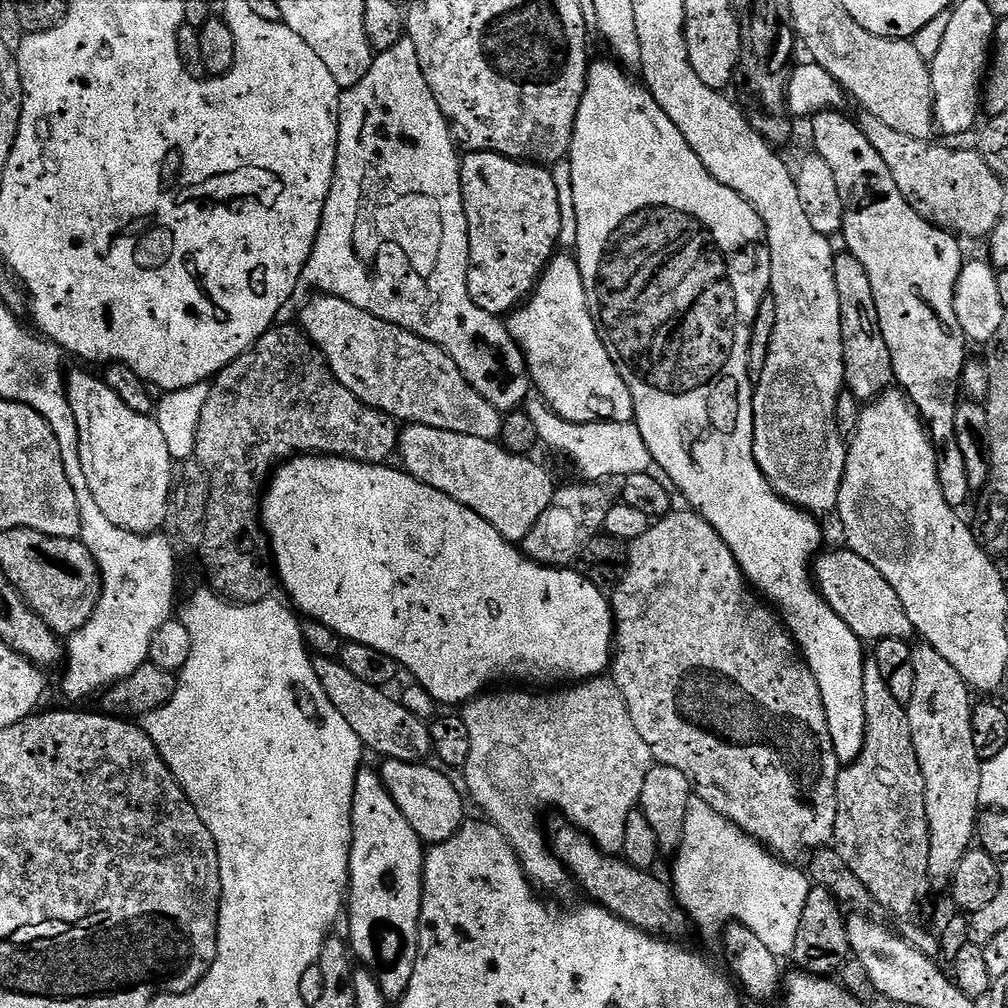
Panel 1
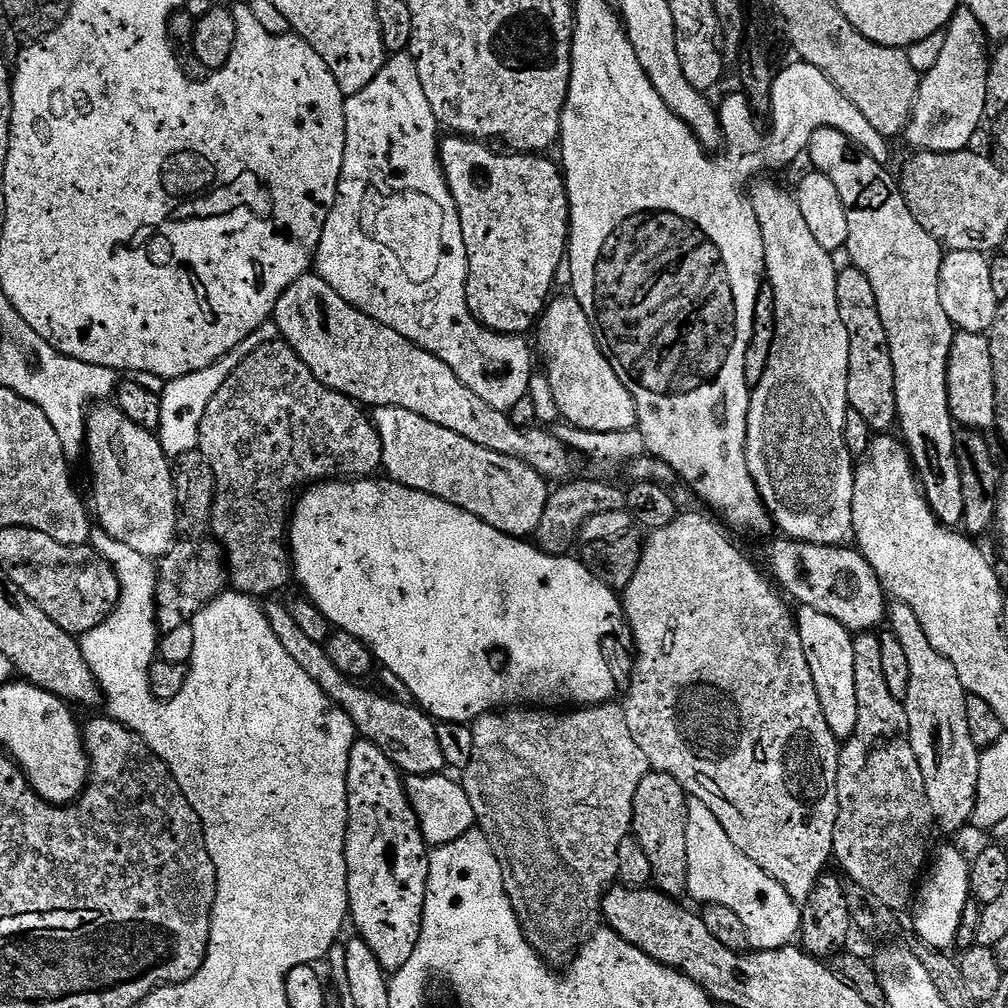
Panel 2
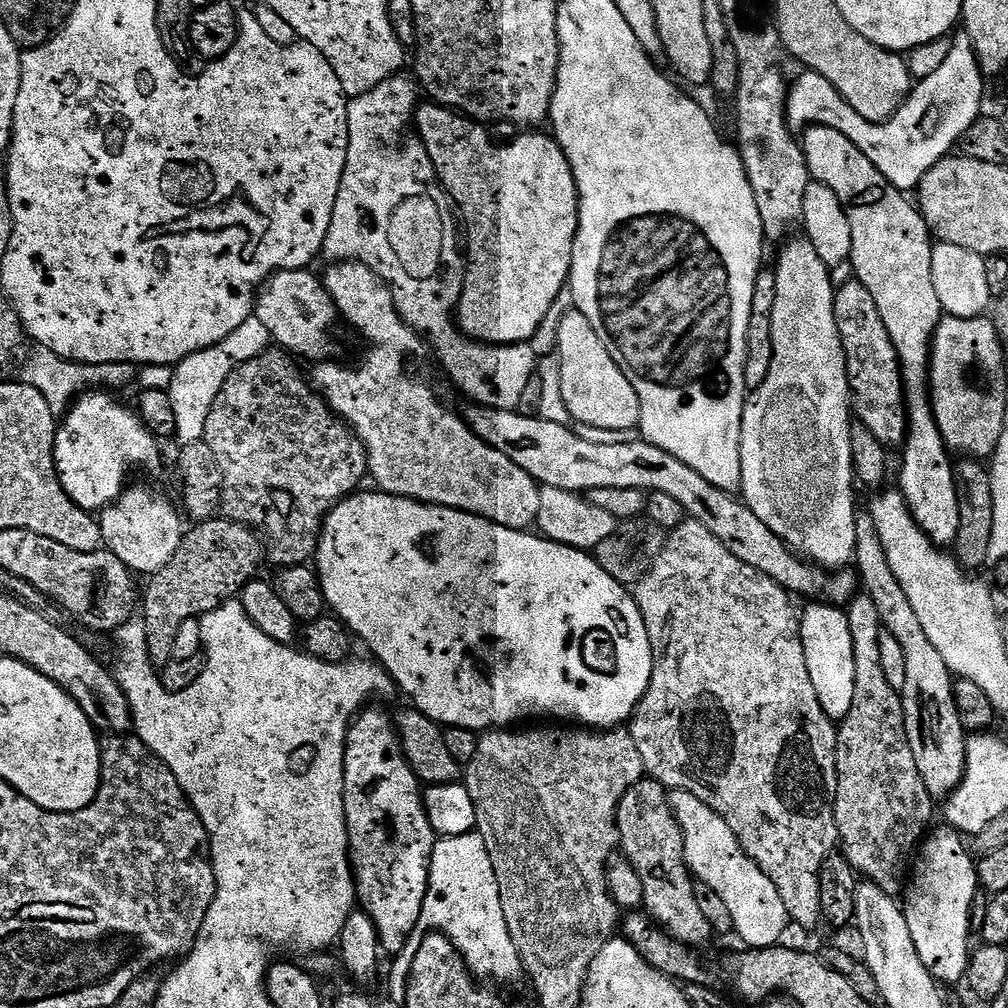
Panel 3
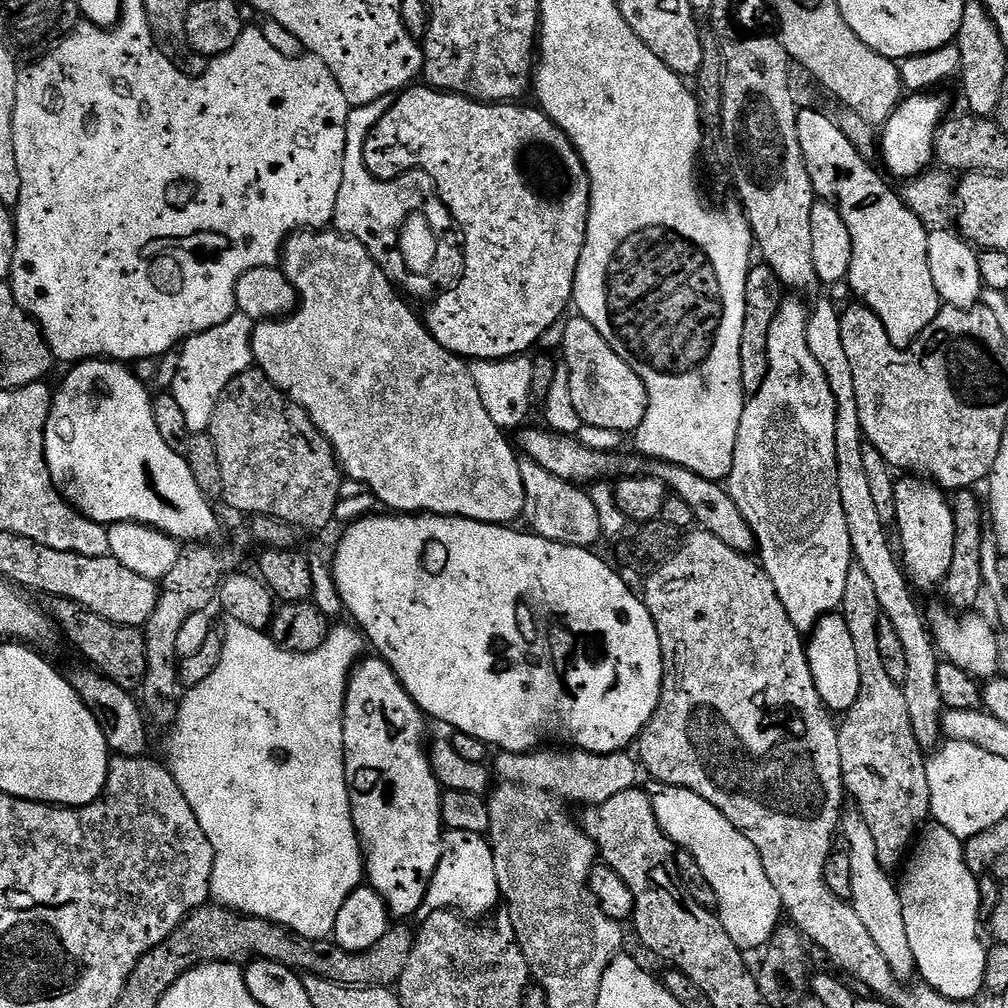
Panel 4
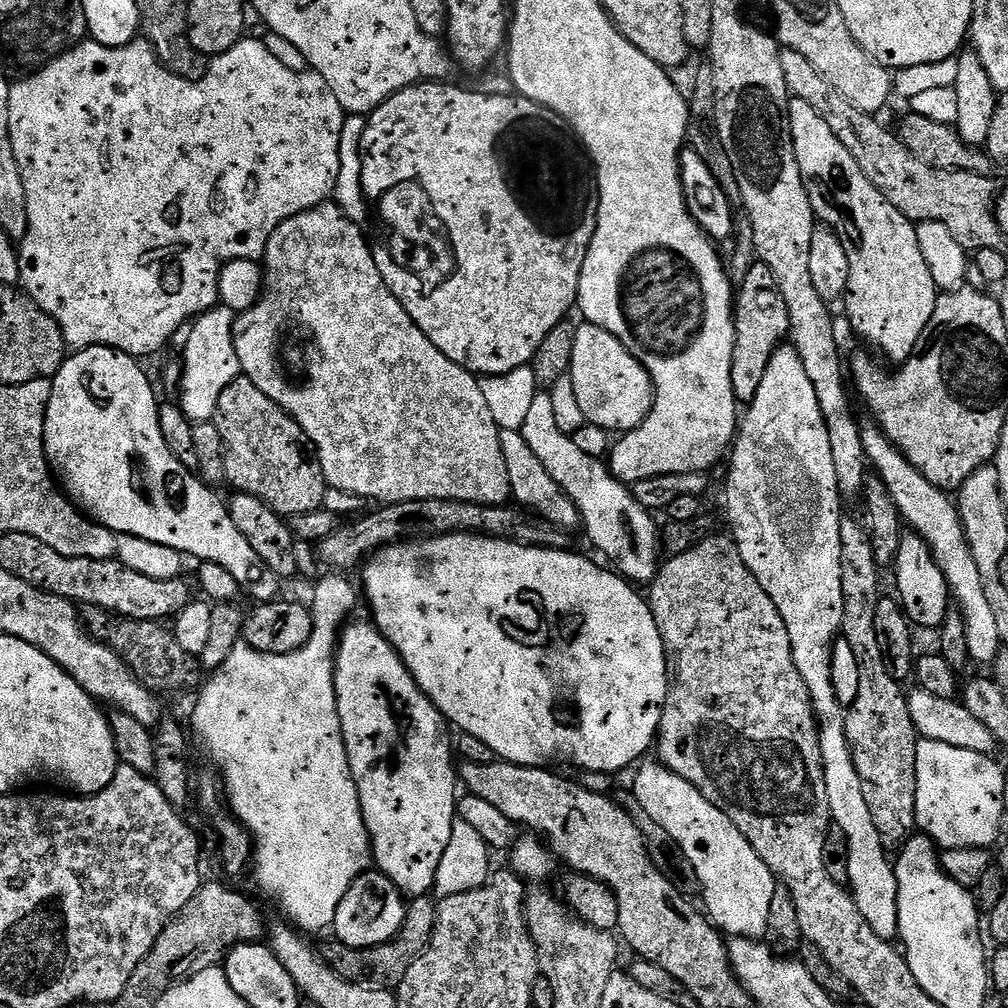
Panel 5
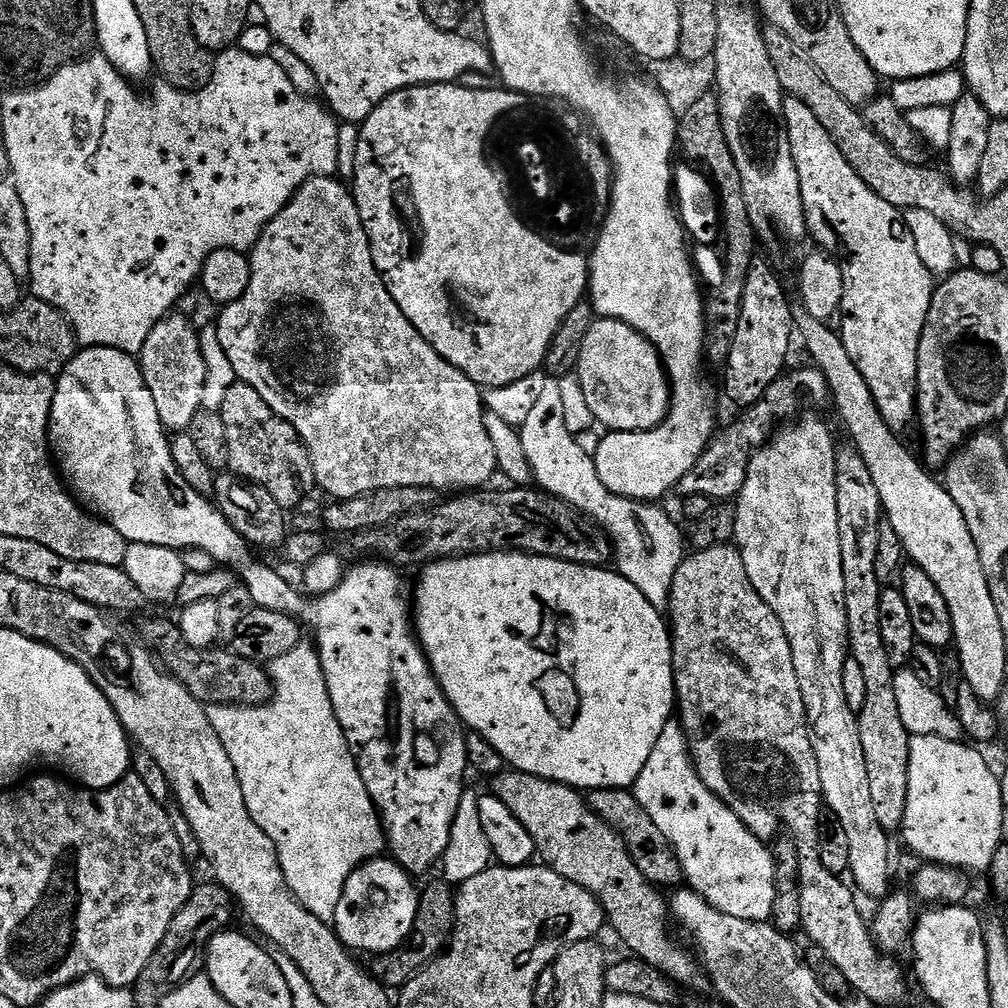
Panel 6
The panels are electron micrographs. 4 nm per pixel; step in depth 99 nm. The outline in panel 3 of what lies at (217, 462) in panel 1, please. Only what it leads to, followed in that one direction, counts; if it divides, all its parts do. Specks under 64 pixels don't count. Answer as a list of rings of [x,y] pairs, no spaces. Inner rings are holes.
[[[267,350],[260,356],[254,357],[252,361],[238,365],[237,368],[226,378],[222,390],[218,391],[218,396],[210,408],[209,417],[206,418],[205,434],[203,442],[214,450],[214,458],[222,470],[222,502],[220,512],[227,519],[247,524],[253,530],[259,530],[266,537],[266,560],[270,565],[276,564],[277,569],[282,568],[303,568],[316,555],[316,545],[320,539],[320,529],[324,527],[324,517],[328,511],[344,500],[347,496],[353,495],[361,487],[360,484],[369,475],[368,455],[364,452],[364,445],[360,443],[359,436],[355,435],[351,428],[345,426],[338,419],[335,412],[324,403],[323,396],[317,394],[310,387],[307,379],[299,380],[296,372],[292,369],[293,357],[283,350]]]

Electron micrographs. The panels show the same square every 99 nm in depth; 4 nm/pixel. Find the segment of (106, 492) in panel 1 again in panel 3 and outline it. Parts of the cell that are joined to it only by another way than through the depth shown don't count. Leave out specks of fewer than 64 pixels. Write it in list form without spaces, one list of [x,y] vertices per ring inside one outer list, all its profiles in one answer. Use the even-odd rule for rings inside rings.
[[[132,486],[125,487],[119,498],[103,509],[98,516],[100,533],[104,539],[103,547],[113,552],[134,574],[141,574],[140,572],[153,574],[170,562],[186,531],[185,525],[180,525],[180,520],[182,521],[182,516],[177,505],[175,508],[166,497],[159,496],[152,488],[132,488]]]

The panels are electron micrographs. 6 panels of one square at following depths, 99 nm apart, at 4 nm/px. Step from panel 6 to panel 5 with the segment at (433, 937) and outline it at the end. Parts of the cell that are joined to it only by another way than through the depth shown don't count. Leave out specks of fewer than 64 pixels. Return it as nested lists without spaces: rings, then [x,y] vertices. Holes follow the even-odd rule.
[[[431,895],[415,897],[405,911],[398,934],[394,934],[392,940],[369,948],[351,948],[339,942],[332,942],[332,945],[322,952],[322,959],[325,964],[330,965],[336,976],[341,976],[346,982],[361,984],[364,988],[395,990],[402,978],[406,978],[406,970],[414,966],[414,958],[421,956],[428,948],[436,925],[436,905],[437,901]]]

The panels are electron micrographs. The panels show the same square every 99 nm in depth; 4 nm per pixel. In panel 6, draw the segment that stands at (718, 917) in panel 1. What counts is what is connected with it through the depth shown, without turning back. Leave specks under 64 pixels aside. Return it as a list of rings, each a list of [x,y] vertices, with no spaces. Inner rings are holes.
[[[679,719],[668,721],[642,774],[634,785],[638,802],[654,818],[654,826],[666,834],[666,842],[678,854],[687,887],[697,892],[714,910],[743,920],[771,921],[776,889],[776,858],[773,849],[745,826],[698,778],[688,751],[688,738]]]

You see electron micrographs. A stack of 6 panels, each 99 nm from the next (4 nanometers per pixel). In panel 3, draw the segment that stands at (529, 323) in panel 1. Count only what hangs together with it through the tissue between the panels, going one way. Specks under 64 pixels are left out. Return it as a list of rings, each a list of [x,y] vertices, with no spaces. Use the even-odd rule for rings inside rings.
[[[569,310],[556,328],[555,355],[560,358],[562,399],[576,424],[598,426],[598,430],[633,431],[640,422],[640,403],[634,386],[618,370],[618,362],[610,358],[602,338],[586,319],[586,314]]]

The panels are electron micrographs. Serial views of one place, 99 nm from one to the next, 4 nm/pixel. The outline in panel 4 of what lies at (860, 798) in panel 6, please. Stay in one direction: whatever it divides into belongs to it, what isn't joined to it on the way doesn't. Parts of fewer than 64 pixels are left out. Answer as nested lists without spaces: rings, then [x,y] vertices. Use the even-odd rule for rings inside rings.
[[[800,298],[785,299],[774,326],[770,326],[770,370],[762,390],[747,397],[736,435],[734,462],[726,481],[734,506],[738,506],[756,536],[758,560],[770,582],[774,582],[774,590],[778,590],[778,602],[786,606],[790,622],[802,634],[811,633],[819,620],[839,609],[842,594],[846,594],[846,574],[854,567],[850,530],[842,511],[842,494],[838,494],[838,458],[834,450],[836,403],[818,358],[808,349],[807,325],[807,303]],[[859,811],[845,815],[842,820],[842,840],[848,846],[850,858],[850,886],[852,887],[851,906],[862,918],[862,926],[874,938],[874,946],[882,952],[882,958],[890,966],[895,976],[907,978],[916,972],[914,962],[914,950],[910,950],[910,938],[906,938],[906,922],[902,918],[902,902],[900,901],[900,889],[891,880],[889,871],[878,862],[878,856],[874,850],[874,838],[870,836],[870,828],[860,817]]]

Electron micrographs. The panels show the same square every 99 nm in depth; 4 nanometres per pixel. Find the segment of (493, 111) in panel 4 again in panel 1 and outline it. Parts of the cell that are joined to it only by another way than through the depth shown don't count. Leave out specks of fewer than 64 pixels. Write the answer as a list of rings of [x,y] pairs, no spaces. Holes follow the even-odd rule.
[[[468,152],[460,162],[460,177],[470,238],[468,293],[479,308],[504,318],[527,301],[536,289],[544,267],[557,255],[562,226],[558,190],[547,167],[511,160],[493,152]]]

